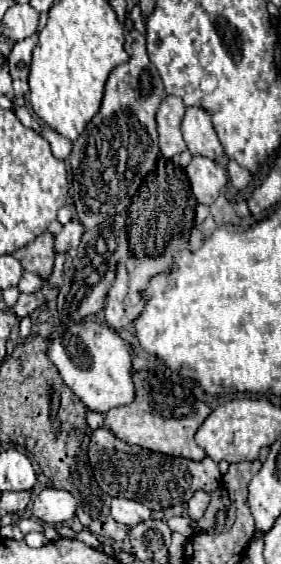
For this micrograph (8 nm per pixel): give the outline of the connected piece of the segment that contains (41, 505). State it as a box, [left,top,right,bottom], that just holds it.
[33,489,77,525]

